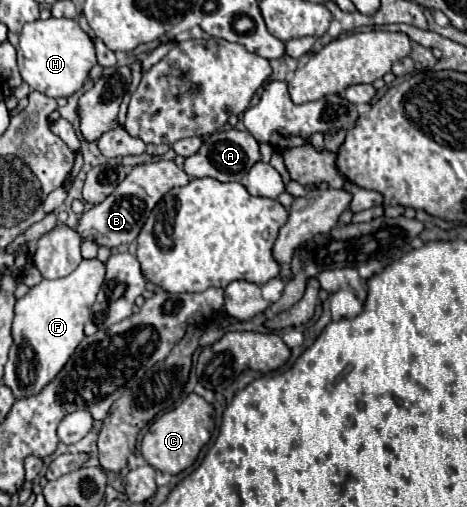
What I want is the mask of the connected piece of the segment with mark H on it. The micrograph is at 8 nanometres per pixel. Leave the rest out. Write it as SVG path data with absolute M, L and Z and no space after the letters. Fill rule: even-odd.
M48 18L24 24L16 50L22 80L32 90L38 90L50 98L68 98L78 92L86 82L90 68L96 64L94 42L80 28L80 24L70 18Z

